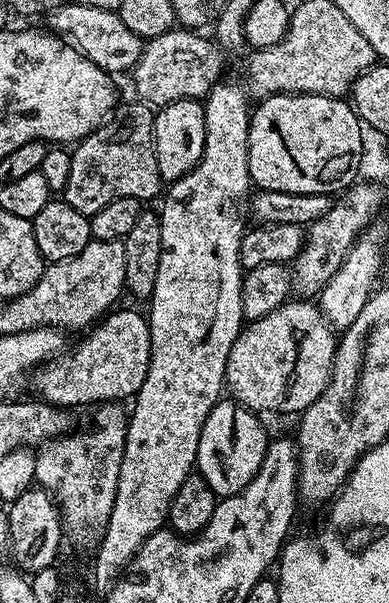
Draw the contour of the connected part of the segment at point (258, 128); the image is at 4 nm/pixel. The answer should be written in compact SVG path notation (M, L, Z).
M273 93L263 100L257 109L255 106L251 110L248 136L248 166L257 190L332 195L335 189L347 190L357 180L362 158L361 120L347 100L323 97L320 93Z

